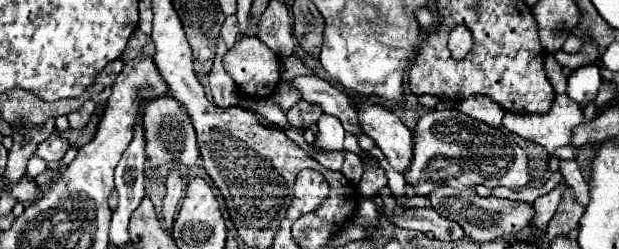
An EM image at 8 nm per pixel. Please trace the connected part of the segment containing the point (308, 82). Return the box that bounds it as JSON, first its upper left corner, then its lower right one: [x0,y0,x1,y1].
[292,75,362,135]

